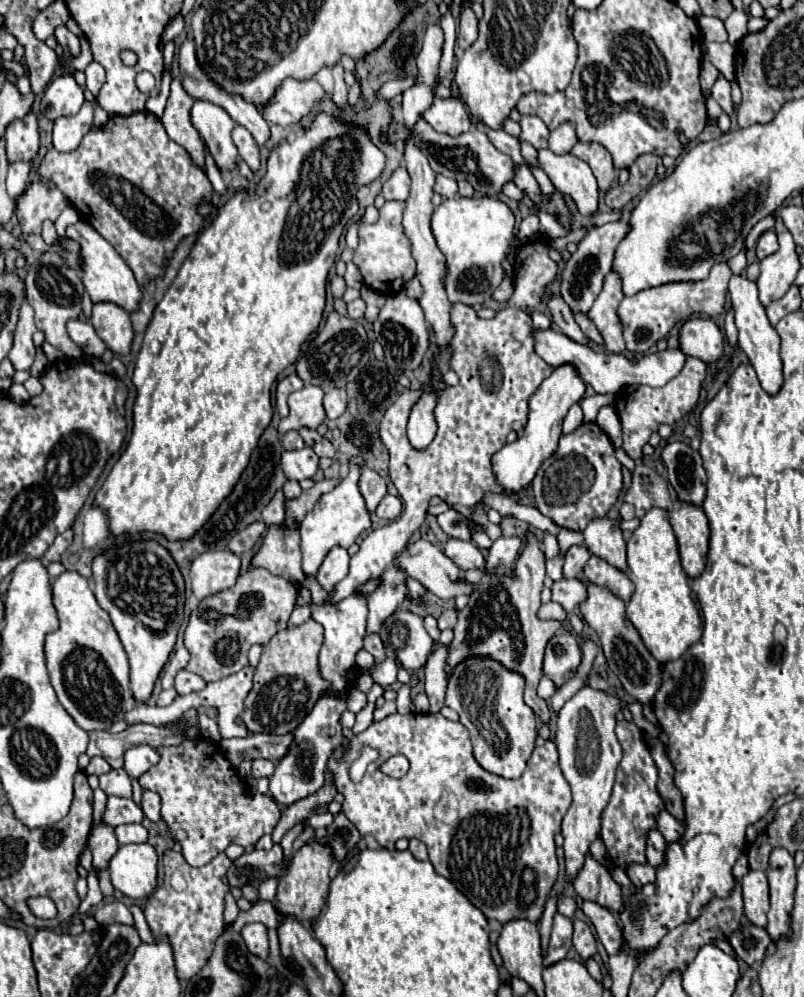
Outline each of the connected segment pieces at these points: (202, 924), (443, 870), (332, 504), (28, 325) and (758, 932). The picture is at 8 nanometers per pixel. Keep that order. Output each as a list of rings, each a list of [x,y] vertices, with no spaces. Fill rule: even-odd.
[[[168,850],[164,854],[164,868],[174,868],[182,872],[188,882],[188,888],[184,892],[174,892],[168,882],[170,876],[166,876],[164,884],[148,898],[144,916],[152,934],[168,936],[174,950],[176,974],[180,980],[190,980],[206,964],[216,936],[220,936],[220,932],[224,930],[222,912],[224,912],[224,896],[228,892],[228,886],[222,882],[222,876],[230,868],[230,864],[232,862],[224,854],[220,854],[214,860],[210,860],[206,866],[194,868],[184,860],[182,854],[174,850]]]
[[[396,712],[380,722],[374,722],[362,734],[354,736],[350,740],[348,752],[344,750],[344,746],[336,748],[336,752],[330,756],[328,766],[336,776],[338,792],[344,794],[342,812],[360,830],[362,836],[374,836],[376,842],[388,850],[394,850],[398,838],[418,838],[426,844],[430,862],[434,864],[436,872],[448,878],[486,918],[498,920],[500,924],[506,924],[514,918],[528,918],[532,922],[538,922],[548,892],[558,876],[554,836],[560,832],[564,812],[572,802],[570,786],[560,772],[558,752],[552,740],[546,740],[544,746],[534,748],[522,778],[488,778],[490,774],[476,762],[472,754],[468,730],[459,721],[450,722],[440,712],[414,712],[408,716]],[[364,746],[378,748],[380,758],[368,766],[362,782],[354,784],[348,776],[348,768],[360,756],[360,750]],[[396,754],[406,756],[410,762],[408,774],[400,780],[394,780],[380,770],[380,766]],[[440,798],[458,798],[456,802],[450,802],[448,808],[442,808],[450,812],[448,816],[440,812]]]
[[[360,458],[352,460],[350,466],[350,474],[328,494],[320,496],[320,500],[316,502],[316,506],[312,508],[312,512],[306,514],[306,518],[300,524],[300,536],[302,536],[302,570],[306,574],[308,580],[316,578],[316,572],[322,564],[322,560],[326,558],[326,554],[334,548],[334,546],[342,546],[342,548],[350,548],[356,538],[370,528],[370,514],[368,508],[364,504],[364,498],[358,490],[358,476],[360,476]]]
[[[22,300],[20,306],[20,316],[18,316],[18,324],[14,330],[14,346],[8,354],[10,362],[14,364],[16,370],[28,370],[34,364],[34,356],[36,356],[36,346],[32,342],[32,334],[36,332],[34,326],[34,310],[28,304],[28,300]]]
[[[754,924],[744,926],[730,936],[730,944],[736,950],[738,958],[742,958],[748,966],[758,966],[764,960],[770,942],[772,940],[770,940],[768,932]]]

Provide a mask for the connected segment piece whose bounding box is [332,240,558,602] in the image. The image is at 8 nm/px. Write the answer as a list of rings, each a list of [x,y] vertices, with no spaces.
[[[522,242],[516,250],[514,264],[514,284],[516,292],[508,300],[506,310],[500,310],[496,318],[484,320],[470,306],[454,304],[450,320],[454,326],[454,336],[450,344],[450,368],[458,374],[460,384],[438,392],[434,418],[438,432],[434,440],[418,450],[408,442],[408,416],[412,406],[420,400],[423,392],[431,388],[407,390],[400,394],[396,404],[388,408],[380,424],[380,438],[390,452],[390,480],[398,488],[404,504],[404,514],[384,528],[372,530],[360,544],[360,550],[350,558],[348,576],[336,586],[332,602],[348,598],[356,586],[364,584],[368,578],[382,574],[398,552],[408,544],[408,538],[420,528],[426,518],[428,502],[432,496],[442,496],[448,506],[472,508],[482,504],[484,494],[496,492],[508,498],[514,494],[506,492],[492,470],[492,456],[506,446],[506,436],[510,430],[522,430],[528,414],[528,398],[540,386],[540,380],[552,372],[536,352],[530,338],[532,318],[524,308],[537,305],[542,298],[542,290],[558,274],[558,264],[548,256],[544,242]]]

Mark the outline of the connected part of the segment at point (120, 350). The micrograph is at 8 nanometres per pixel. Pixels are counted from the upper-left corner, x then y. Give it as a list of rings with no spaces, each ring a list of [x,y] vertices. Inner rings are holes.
[[[96,302],[90,316],[96,334],[114,354],[128,354],[134,338],[130,316],[124,308],[112,302]]]

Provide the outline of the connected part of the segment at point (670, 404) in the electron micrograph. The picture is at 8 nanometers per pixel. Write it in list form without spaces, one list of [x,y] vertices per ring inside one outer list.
[[[688,356],[688,360],[686,360],[684,368],[680,370],[680,374],[674,376],[666,386],[662,386],[662,388],[624,386],[616,394],[614,408],[616,408],[616,412],[620,416],[620,422],[622,422],[622,434],[624,434],[622,448],[632,460],[642,458],[642,446],[648,442],[650,434],[656,432],[662,422],[672,426],[676,420],[686,416],[696,406],[704,378],[706,378],[706,364],[700,358]]]

